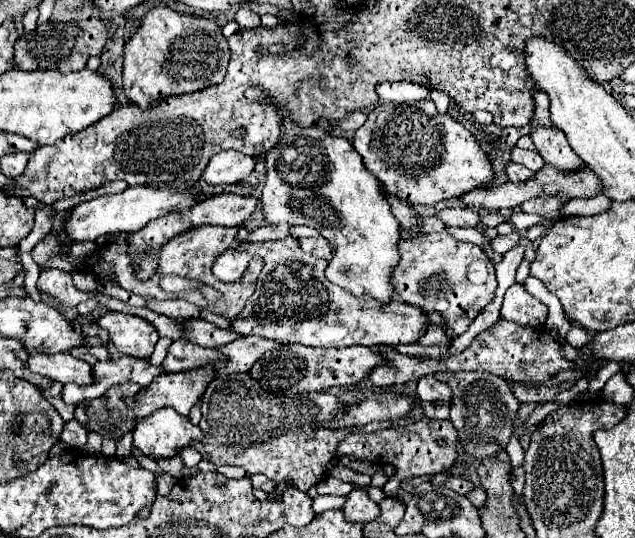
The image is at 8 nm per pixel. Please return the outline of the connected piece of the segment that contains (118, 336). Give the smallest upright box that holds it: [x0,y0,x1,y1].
[98,312,160,358]

